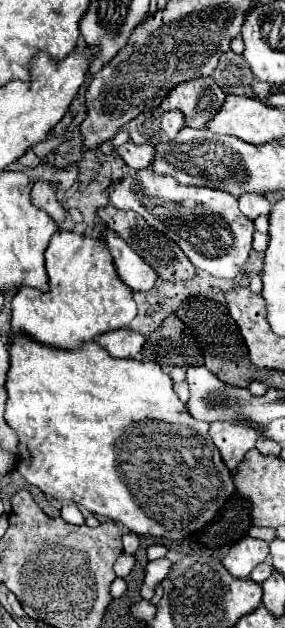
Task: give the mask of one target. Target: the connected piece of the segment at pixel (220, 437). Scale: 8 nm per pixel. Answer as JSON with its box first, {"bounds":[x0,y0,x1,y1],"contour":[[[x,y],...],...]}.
{"bounds":[209,420,259,470],"contour":[[[217,420],[209,428],[209,436],[215,442],[215,446],[221,450],[221,456],[229,466],[229,470],[235,470],[237,464],[243,460],[245,452],[255,448],[255,440],[259,434],[257,430],[245,424]]]}

